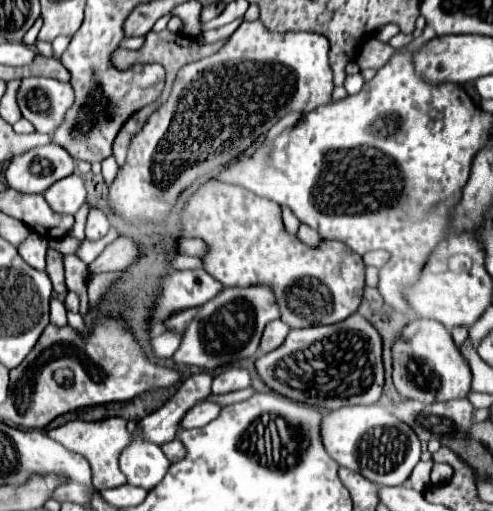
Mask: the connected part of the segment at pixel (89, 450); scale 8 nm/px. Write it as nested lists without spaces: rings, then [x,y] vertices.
[[[110,417],[104,421],[94,421],[94,423],[86,423],[86,421],[68,421],[66,425],[48,431],[48,435],[62,443],[66,449],[80,453],[82,457],[88,459],[90,467],[92,467],[92,485],[98,491],[104,489],[112,489],[118,485],[126,483],[126,477],[122,475],[122,471],[118,469],[118,457],[122,453],[122,449],[126,447],[126,443],[130,443],[128,435],[127,421],[120,419],[120,417]]]

